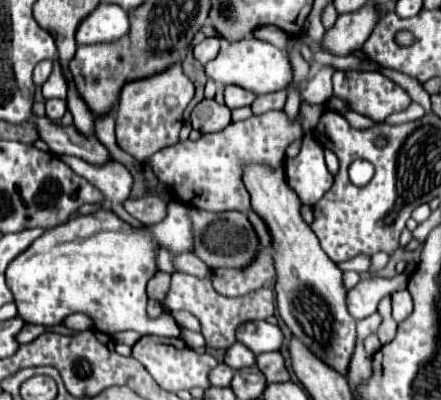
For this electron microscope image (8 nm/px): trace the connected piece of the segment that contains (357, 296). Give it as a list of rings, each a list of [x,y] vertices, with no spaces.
[[[378,275],[364,277],[354,289],[348,291],[346,295],[346,307],[348,313],[354,319],[364,319],[372,315],[384,295],[390,295],[398,289],[406,289],[406,277],[398,275],[394,279],[382,279]]]

